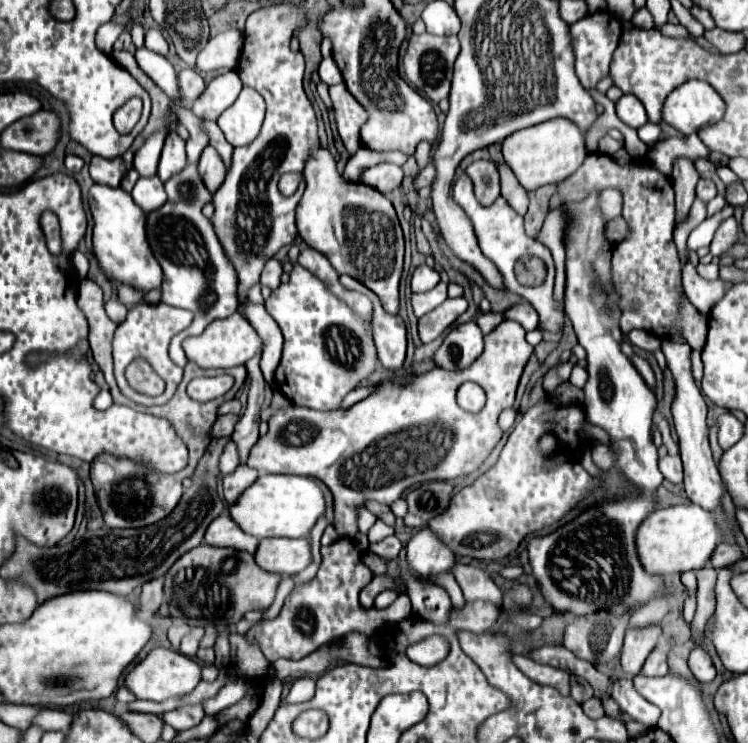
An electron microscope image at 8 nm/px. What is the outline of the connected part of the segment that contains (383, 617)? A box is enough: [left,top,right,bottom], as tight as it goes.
[245,538,411,662]

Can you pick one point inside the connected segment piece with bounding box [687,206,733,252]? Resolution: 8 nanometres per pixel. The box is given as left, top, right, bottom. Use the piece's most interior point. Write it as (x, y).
(702, 235)

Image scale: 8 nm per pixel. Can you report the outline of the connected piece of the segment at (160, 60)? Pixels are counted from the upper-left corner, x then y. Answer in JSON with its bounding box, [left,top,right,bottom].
[135,46,181,106]

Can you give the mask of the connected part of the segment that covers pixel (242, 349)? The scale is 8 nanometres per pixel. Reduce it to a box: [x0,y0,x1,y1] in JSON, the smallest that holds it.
[183,312,263,368]

